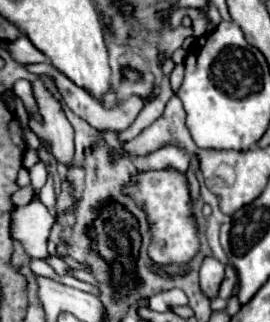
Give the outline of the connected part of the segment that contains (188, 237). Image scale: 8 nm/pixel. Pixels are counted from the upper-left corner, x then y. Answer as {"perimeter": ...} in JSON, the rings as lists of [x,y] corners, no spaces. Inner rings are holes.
{"perimeter":[[[148,171],[138,173],[134,177],[134,185],[126,187],[126,193],[130,193],[136,203],[148,211],[148,217],[152,221],[152,235],[154,241],[150,245],[150,257],[156,263],[178,263],[186,265],[198,251],[198,231],[192,217],[190,195],[186,189],[186,177],[174,171]]]}

